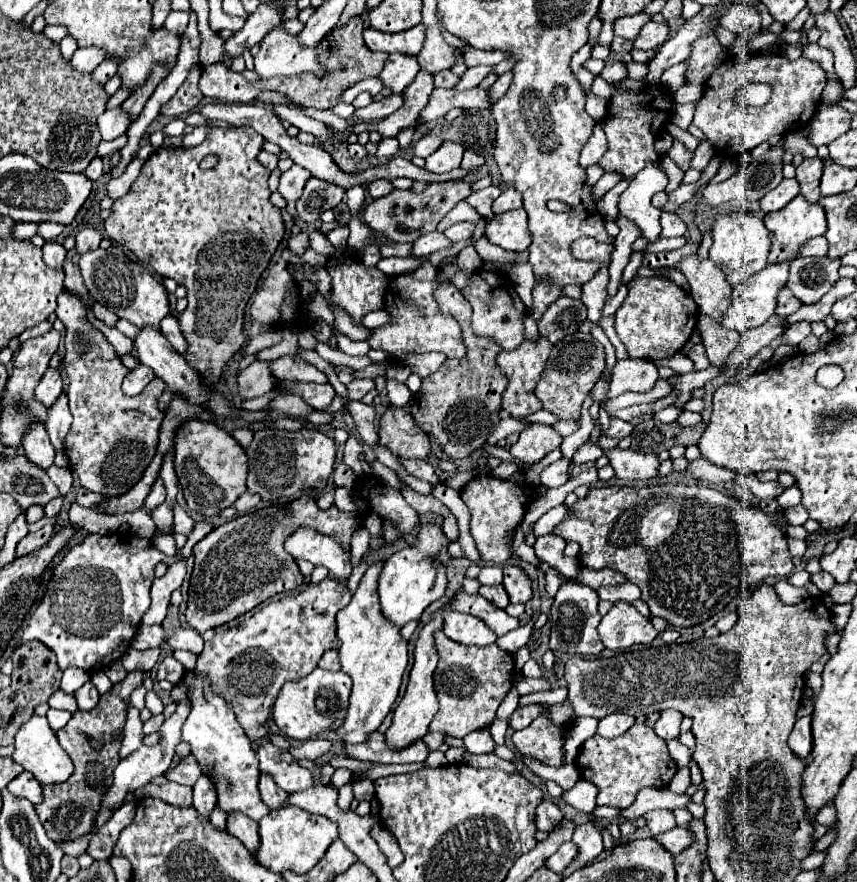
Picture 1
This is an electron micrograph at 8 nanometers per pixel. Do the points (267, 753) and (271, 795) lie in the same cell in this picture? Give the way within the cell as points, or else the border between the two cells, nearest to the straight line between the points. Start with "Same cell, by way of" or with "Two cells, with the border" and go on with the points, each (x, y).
Two cells, with the border (261, 773), (267, 773), (276, 782), (276, 785), (278, 785), (278, 787), (281, 787), (284, 791), (287, 791), (289, 794), (291, 794)

